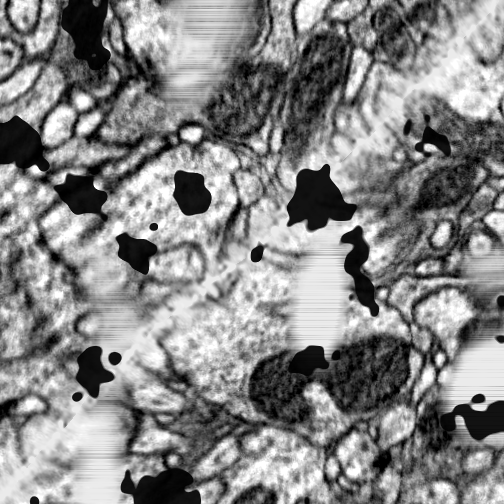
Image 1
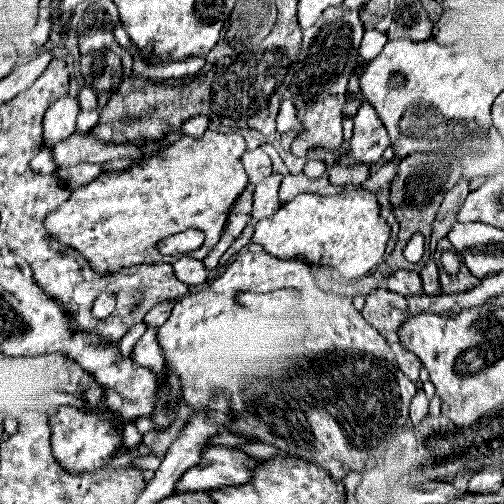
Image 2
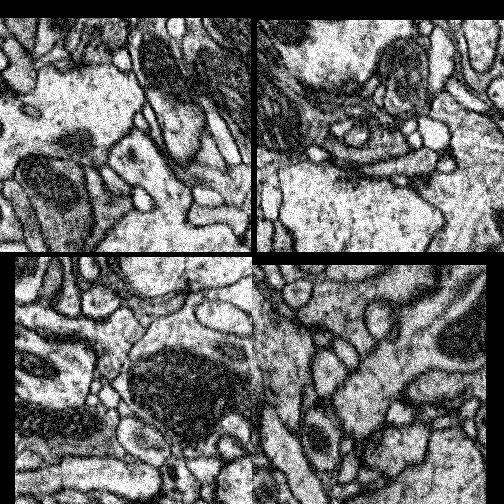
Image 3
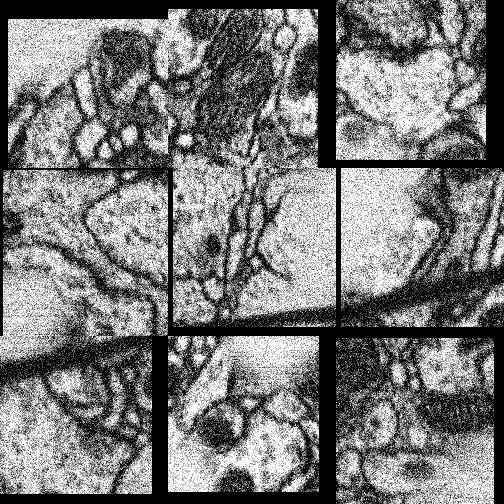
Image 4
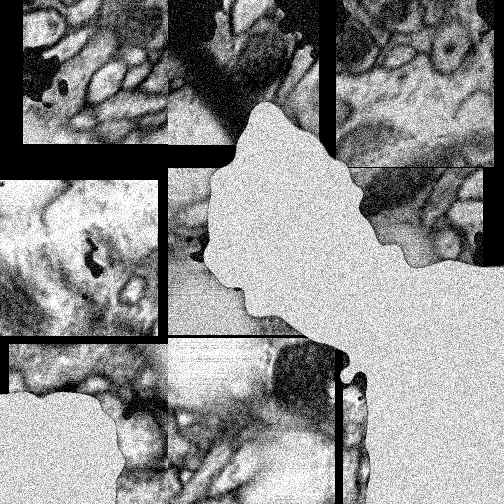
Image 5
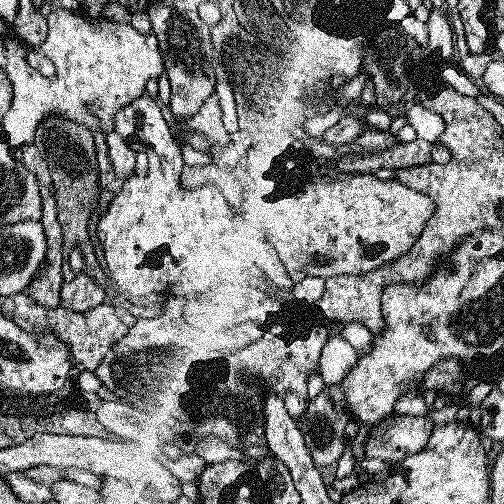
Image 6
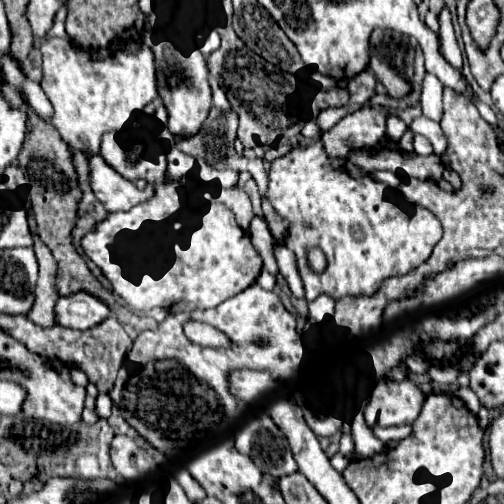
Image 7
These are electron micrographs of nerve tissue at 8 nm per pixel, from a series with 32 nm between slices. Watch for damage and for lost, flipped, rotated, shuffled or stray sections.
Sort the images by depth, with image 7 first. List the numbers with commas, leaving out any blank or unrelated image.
7, 4, 6, 3, 2, 5, 1

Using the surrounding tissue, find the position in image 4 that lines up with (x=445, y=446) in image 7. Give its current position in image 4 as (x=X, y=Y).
(x=25, y=424)

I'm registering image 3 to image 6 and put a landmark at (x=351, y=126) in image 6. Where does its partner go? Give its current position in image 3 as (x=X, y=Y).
(x=365, y=130)

